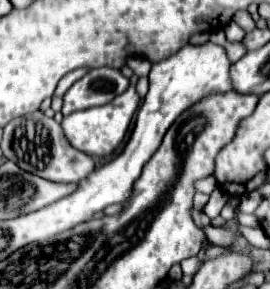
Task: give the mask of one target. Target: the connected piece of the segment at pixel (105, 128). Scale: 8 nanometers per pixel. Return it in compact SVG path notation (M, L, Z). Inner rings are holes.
M133 75L130 78L130 90L126 90L118 98L114 98L114 102L100 106L100 108L88 108L88 110L72 112L70 116L64 116L62 130L74 148L78 148L90 156L108 156L120 146L120 142L124 140L124 136L128 132L130 120L140 106L140 96L136 94L135 89L138 79L137 75Z

